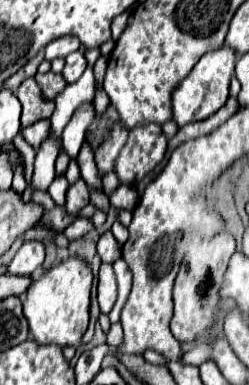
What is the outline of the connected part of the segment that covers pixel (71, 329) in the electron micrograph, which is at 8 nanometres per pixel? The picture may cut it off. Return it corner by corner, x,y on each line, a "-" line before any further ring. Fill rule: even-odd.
68,258
50,270
42,278
34,280
24,298
24,316
30,326
30,334
36,344
76,346
88,328
92,272
80,258

